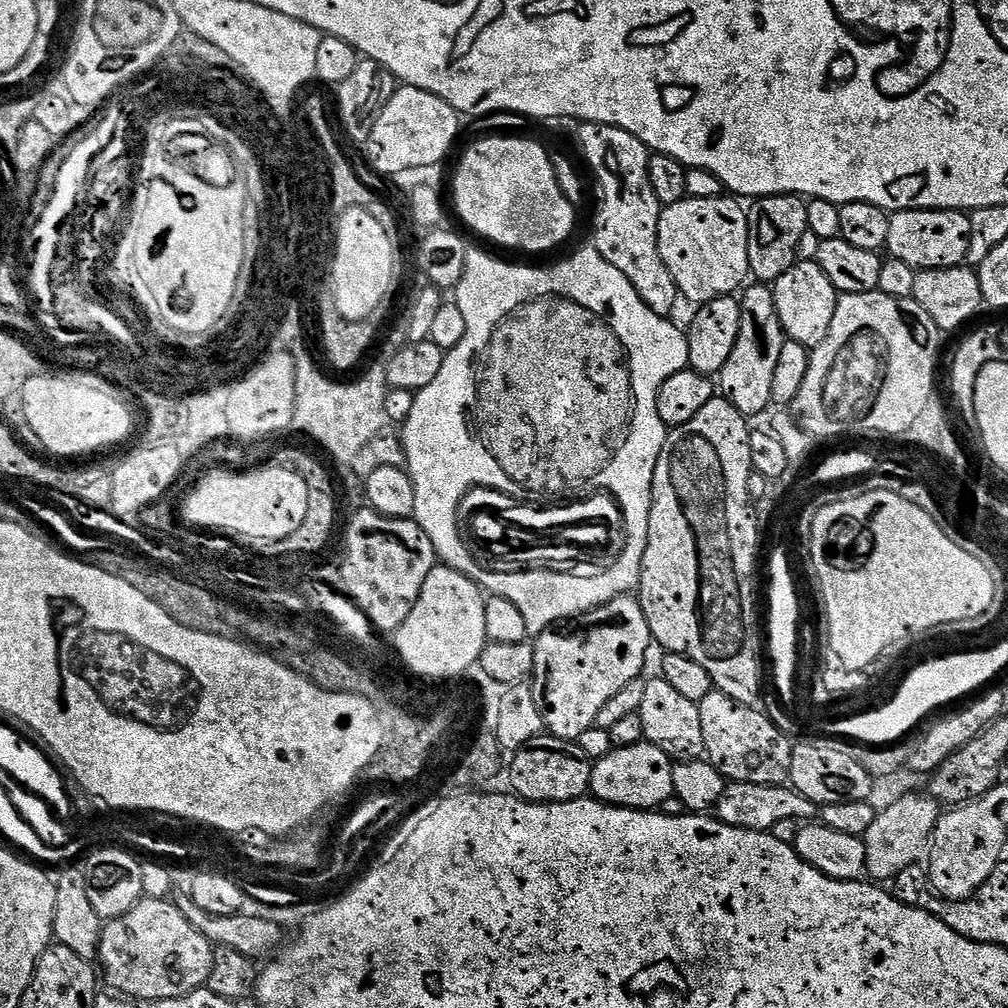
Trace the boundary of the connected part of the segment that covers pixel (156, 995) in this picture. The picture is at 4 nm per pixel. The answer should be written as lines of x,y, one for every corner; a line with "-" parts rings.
145,898
132,905
124,916
105,923
104,933
100,939
98,964
102,969
103,979
105,976
109,986
112,987
109,989
115,990
121,997
131,998
137,1002
182,998
207,985
212,968
215,966
214,944
203,937
183,917
182,912
171,899

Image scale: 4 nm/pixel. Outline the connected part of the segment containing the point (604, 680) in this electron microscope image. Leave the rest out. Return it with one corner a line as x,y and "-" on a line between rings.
635,595
615,596
612,600
607,600
605,604
594,609
592,612
585,612
583,616
575,621
576,628
568,628
572,626
549,628
548,631
540,633
534,640
534,670
531,681
532,693
538,702
538,710
544,719
544,727
547,735
557,736
563,740
579,741
582,734
586,734
586,730
590,730
595,725
598,718
598,710
602,710
602,706
606,706
606,702
610,702
610,698
614,698
614,694
618,694
618,690
622,690
622,686
626,686
630,682
641,679
640,671
644,668
644,663
648,660
648,647
653,647
652,631
646,622
646,614
642,614
642,606
639,599

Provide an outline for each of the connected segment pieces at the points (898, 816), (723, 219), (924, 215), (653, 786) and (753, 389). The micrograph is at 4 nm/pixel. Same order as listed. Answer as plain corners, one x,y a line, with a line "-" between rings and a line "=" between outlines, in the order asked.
913,794
898,799
890,810
877,815
874,826
862,838
866,846
866,872
873,881
892,882
902,870
914,864
913,858
904,856
907,852
916,852
932,839
936,821
942,815
941,805
927,794
=
725,194
723,196
715,196
714,198
698,198
697,196
693,196
684,199
682,202
674,202
673,204
661,207
660,221
658,222
658,246
660,247
660,257
662,258
662,262
666,262
666,270
670,270
670,274
674,278
677,293
679,293
683,299
685,296
686,299
693,300
693,305
699,306
702,304
709,304
714,298
718,298
719,296
731,296
737,291
735,289
736,287
739,289
741,285
745,283
745,281
743,282
744,279
749,279
750,259
747,253
748,213
745,205
742,206
739,203
743,204
739,199
=
915,208
909,212
891,213
890,238
887,255
898,262
914,269
947,268
955,270
967,261
970,250
970,215
964,210
937,210
934,208
=
647,742
613,748
606,758
593,763
591,795
617,808
659,809
662,802
674,795
673,763
672,757
=
756,282
753,285
753,288
745,287
744,296
739,297
738,342
734,342
734,350
730,350
730,358
726,358
726,366
718,374
719,391
745,418
760,416
770,408
774,369
786,339
772,288
767,283

